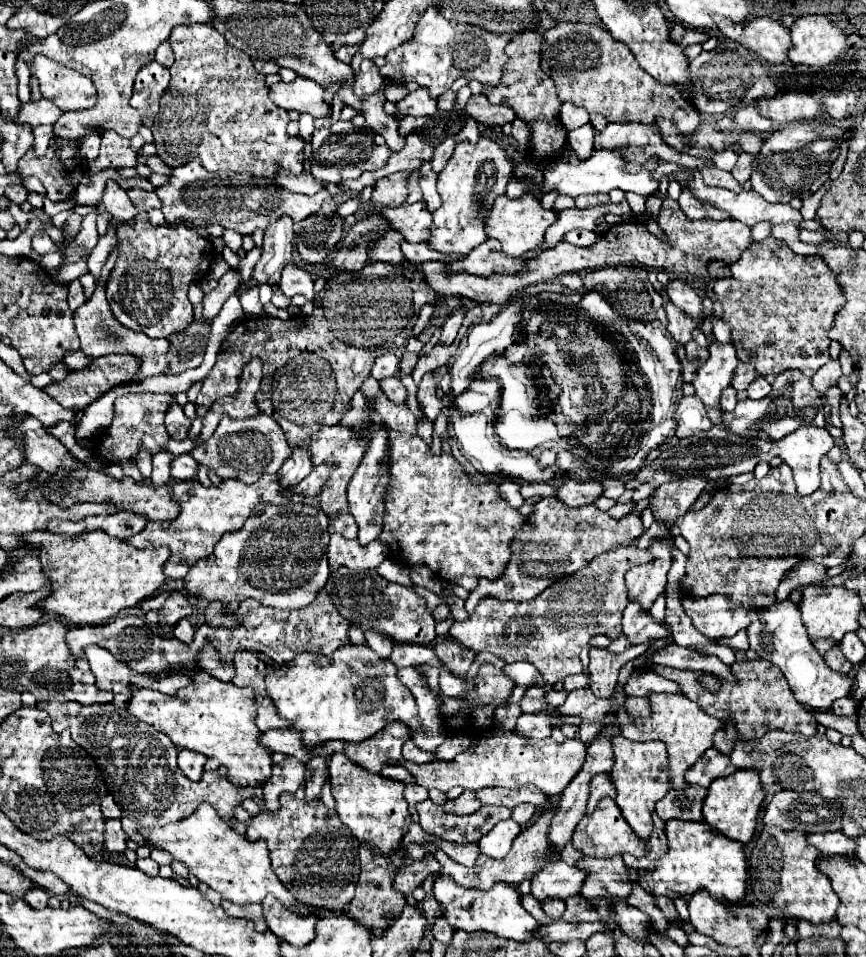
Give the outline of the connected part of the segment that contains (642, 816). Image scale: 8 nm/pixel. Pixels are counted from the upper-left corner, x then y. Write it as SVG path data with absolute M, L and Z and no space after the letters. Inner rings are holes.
M622 735L614 737L614 755L616 763L610 771L610 777L616 785L616 805L620 807L624 819L628 825L634 829L634 833L640 839L650 839L652 835L652 813L656 801L660 801L670 789L670 773L668 773L668 749L660 741L650 741L650 743L634 743L624 739Z

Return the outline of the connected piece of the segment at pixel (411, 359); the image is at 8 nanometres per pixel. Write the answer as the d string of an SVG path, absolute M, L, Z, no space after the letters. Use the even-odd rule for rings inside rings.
M402 353L402 359L400 359L400 375L410 375L414 365L418 361L418 355L416 353Z

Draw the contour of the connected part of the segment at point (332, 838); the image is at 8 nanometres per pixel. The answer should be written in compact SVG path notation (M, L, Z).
M284 793L280 797L280 805L282 807L280 807L278 813L262 811L256 817L252 817L252 823L248 825L248 831L246 831L246 839L250 839L250 841L263 839L268 843L274 873L286 885L286 889L290 889L294 893L294 897L298 901L304 901L308 905L320 905L320 907L332 909L336 913L342 911L344 905L348 905L348 901L352 901L354 889L356 889L356 883L358 883L358 875L362 871L360 861L358 861L360 843L338 821L336 813L326 809L322 803L304 803L302 797Z

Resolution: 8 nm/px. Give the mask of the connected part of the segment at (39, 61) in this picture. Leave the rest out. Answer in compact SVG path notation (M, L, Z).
M44 55L34 59L32 75L38 77L42 95L62 111L80 111L96 105L96 87L88 77Z

